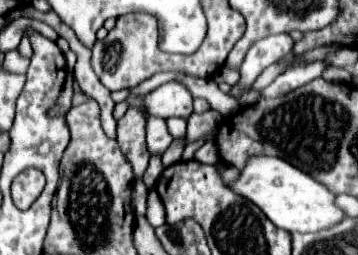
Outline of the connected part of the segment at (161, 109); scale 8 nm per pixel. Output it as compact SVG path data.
M168 82L144 96L146 116L188 118L192 114L192 96L180 82Z

